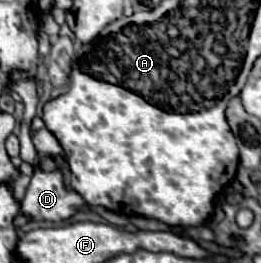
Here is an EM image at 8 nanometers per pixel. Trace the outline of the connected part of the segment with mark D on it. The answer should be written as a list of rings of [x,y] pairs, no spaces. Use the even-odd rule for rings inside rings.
[[[35,168],[31,176],[31,184],[21,202],[21,216],[29,216],[31,220],[49,220],[61,222],[69,220],[77,208],[83,206],[83,196],[75,192],[63,178],[61,168],[41,170]]]

